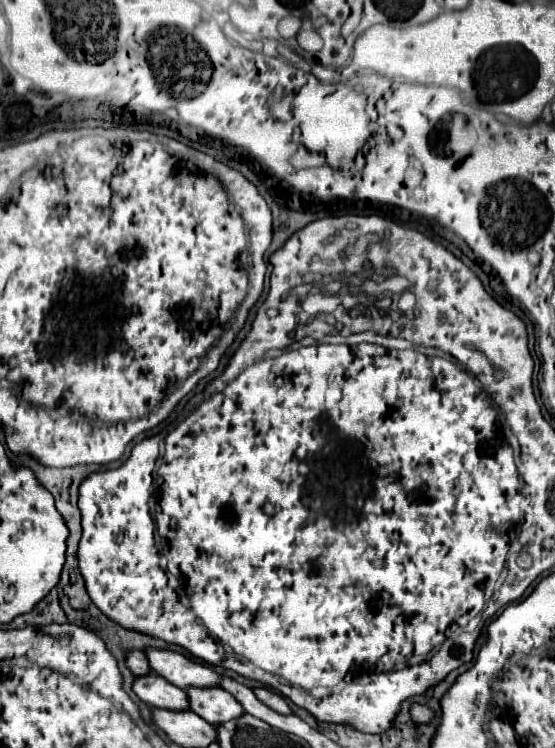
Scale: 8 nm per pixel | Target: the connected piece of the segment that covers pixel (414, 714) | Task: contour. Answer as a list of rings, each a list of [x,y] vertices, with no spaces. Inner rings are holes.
[[[413,704],[411,706],[411,718],[413,722],[421,724],[421,722],[429,722],[433,718],[433,710],[429,710],[427,706],[421,706],[421,704]]]

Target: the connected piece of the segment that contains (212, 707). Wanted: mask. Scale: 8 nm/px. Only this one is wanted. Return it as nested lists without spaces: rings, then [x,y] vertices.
[[[191,686],[191,690],[185,690],[185,692],[191,702],[189,710],[193,710],[195,714],[199,714],[203,720],[211,724],[223,724],[227,720],[239,718],[245,712],[243,706],[223,688],[195,690],[195,686]]]

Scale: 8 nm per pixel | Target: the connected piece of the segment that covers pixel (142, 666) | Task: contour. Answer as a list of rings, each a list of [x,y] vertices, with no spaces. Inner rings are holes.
[[[127,650],[125,652],[125,664],[129,666],[129,670],[135,674],[135,676],[141,676],[141,674],[149,674],[151,668],[147,664],[147,658],[141,650]]]

